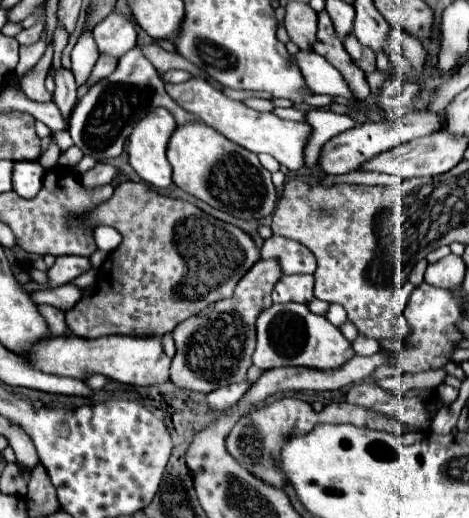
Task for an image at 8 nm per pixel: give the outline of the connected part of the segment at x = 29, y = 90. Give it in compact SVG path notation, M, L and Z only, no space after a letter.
M52 47L46 49L44 57L42 57L40 63L34 67L34 71L28 73L26 79L22 79L22 91L24 91L24 95L26 95L30 101L36 101L36 103L52 101L50 93L48 93L46 87L44 87L48 65L52 65Z

